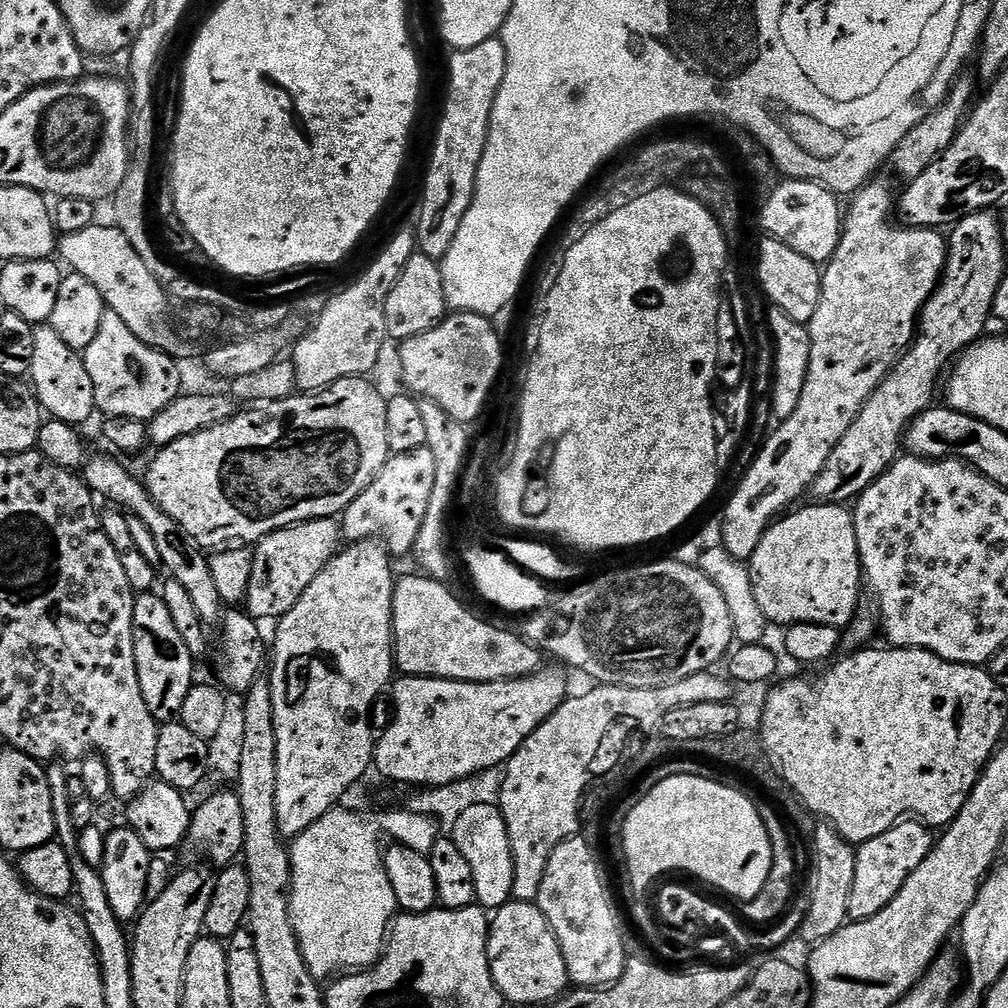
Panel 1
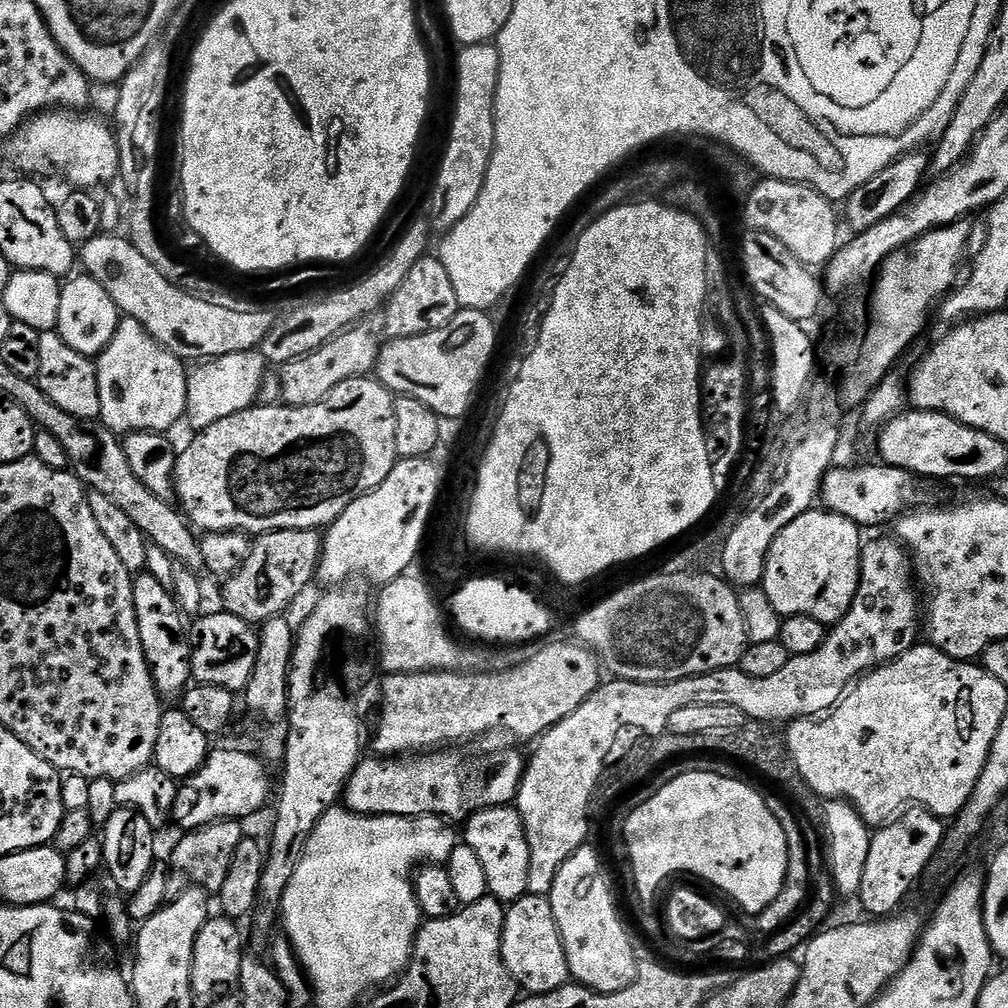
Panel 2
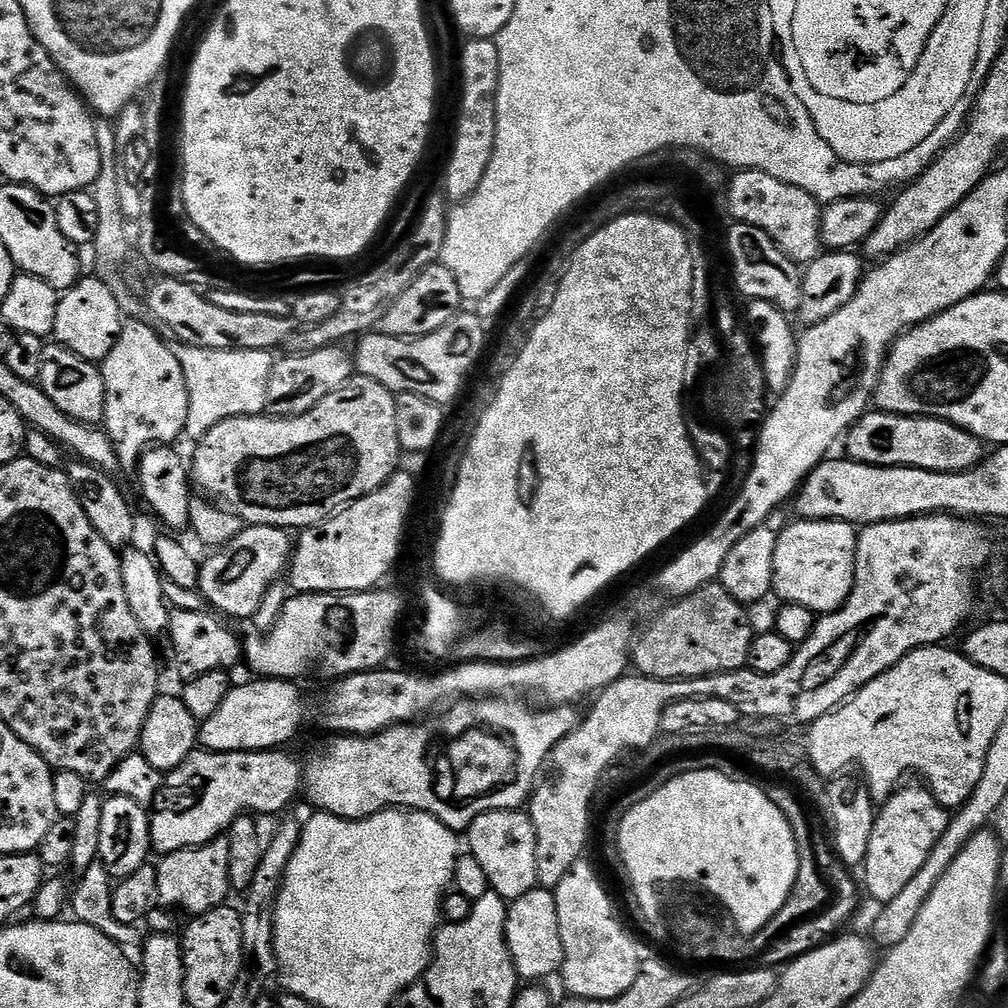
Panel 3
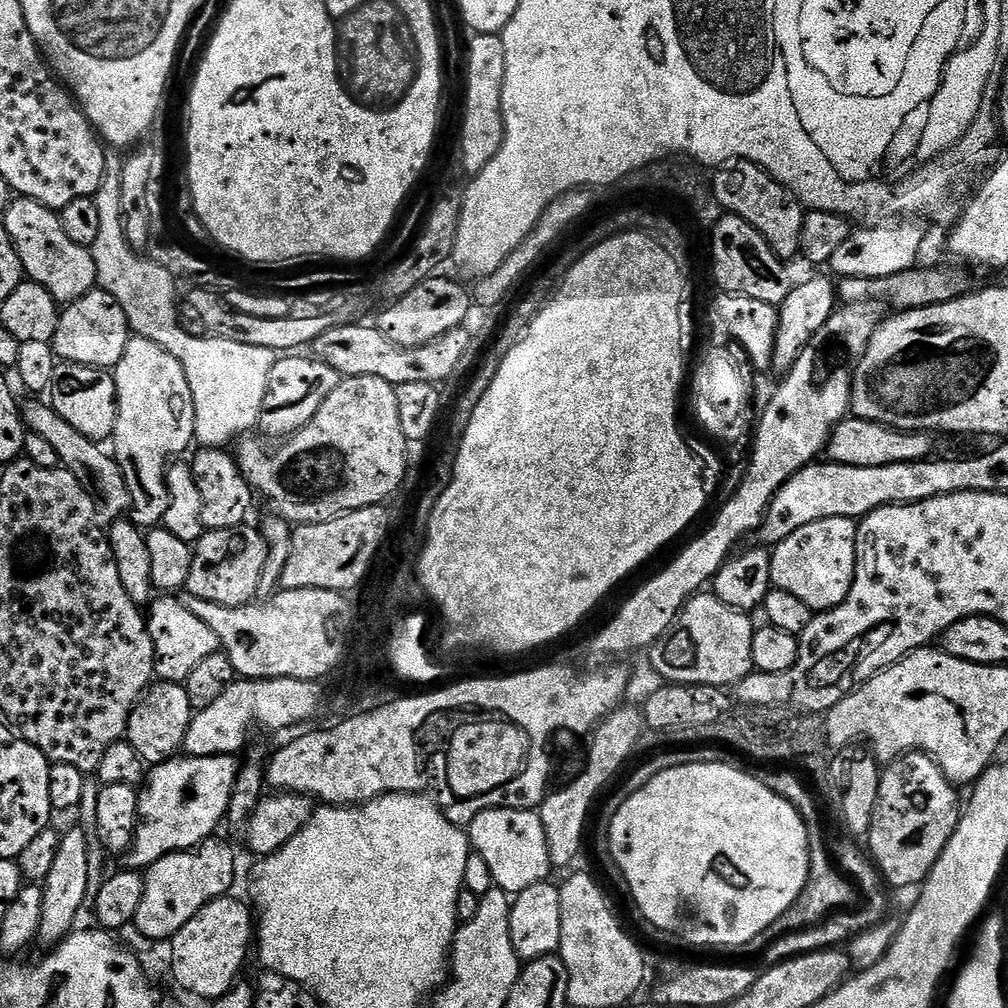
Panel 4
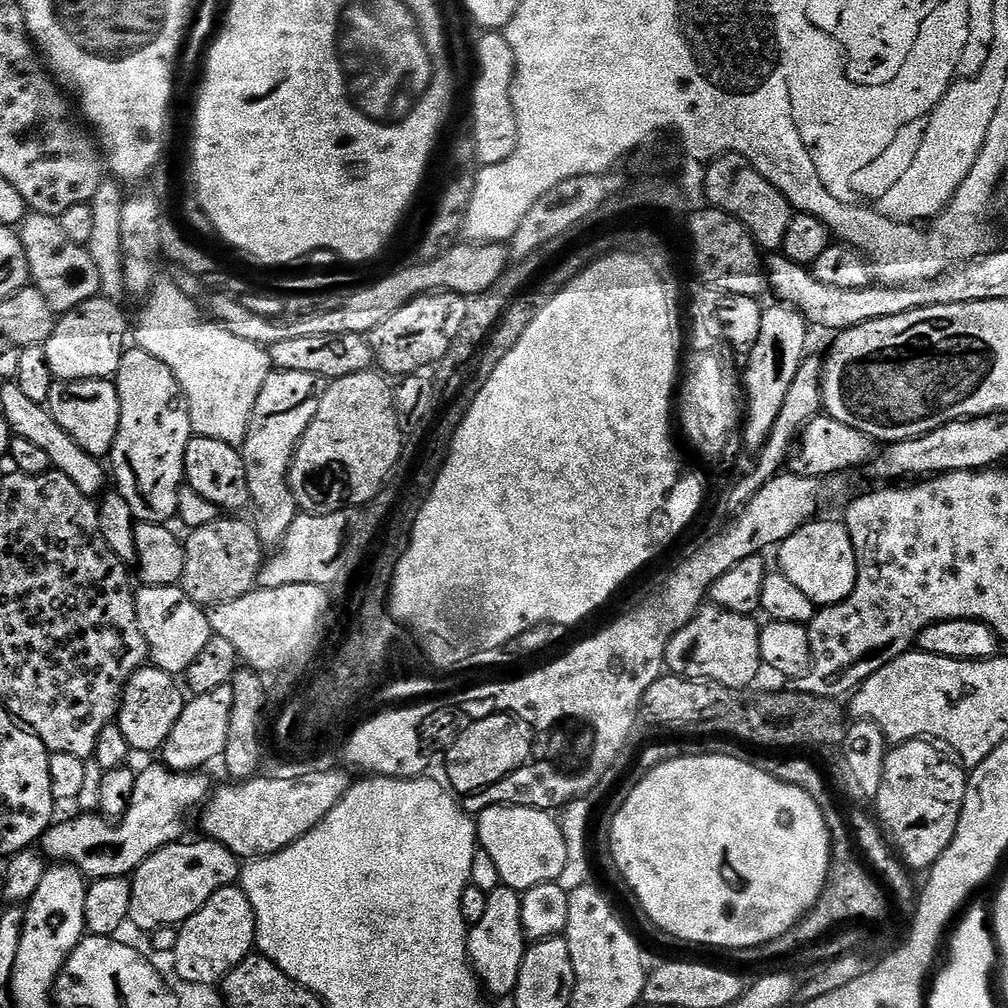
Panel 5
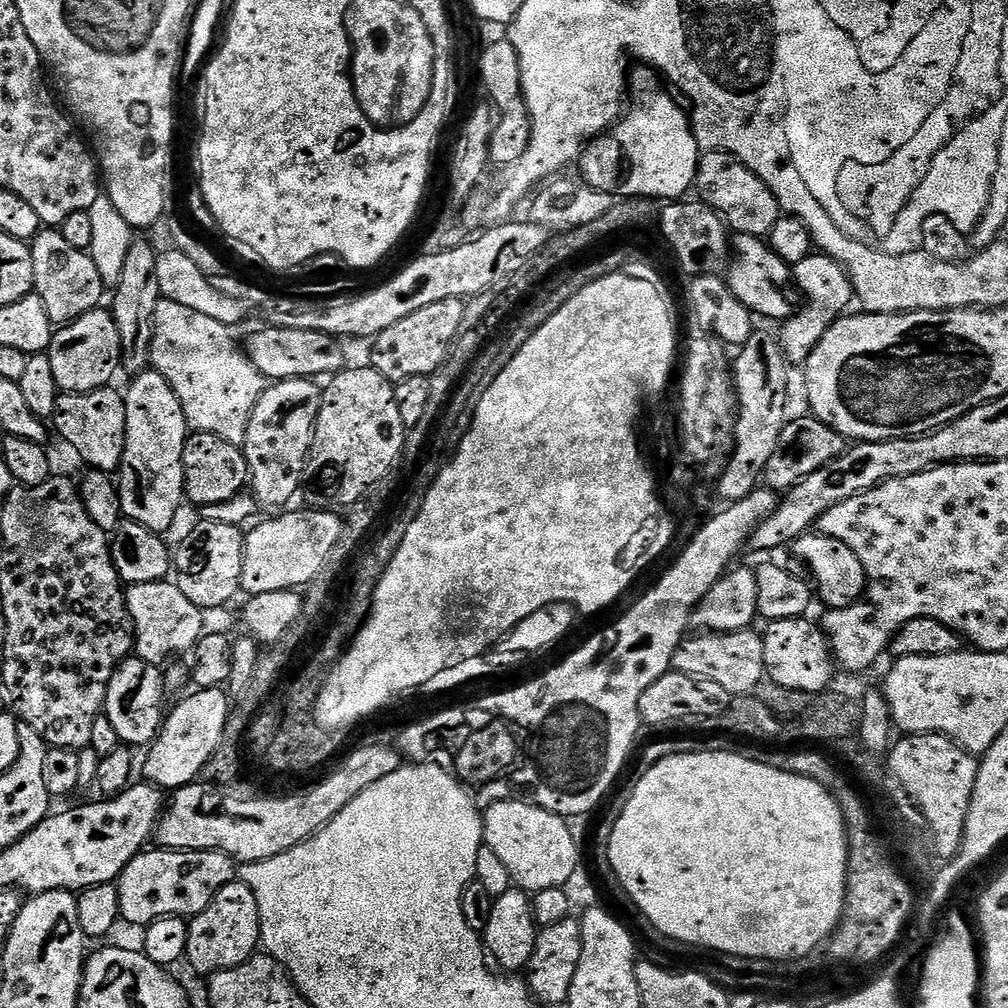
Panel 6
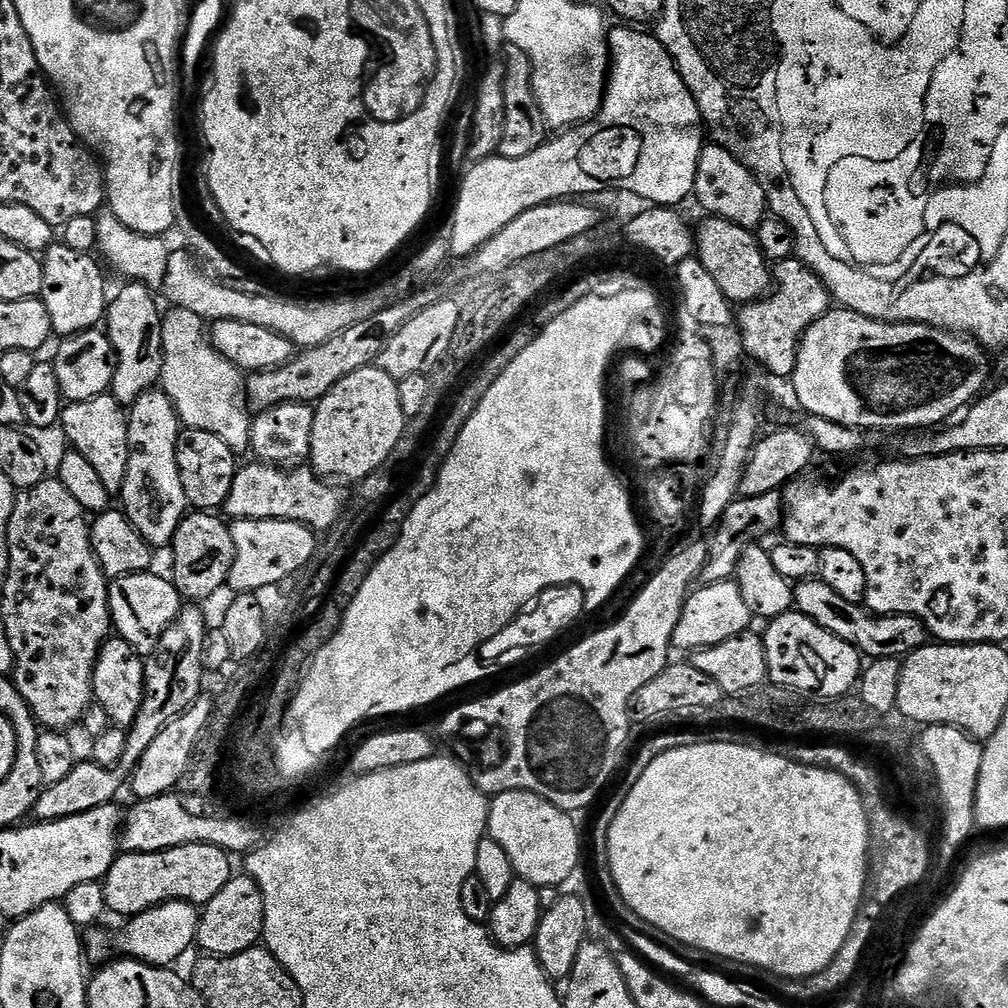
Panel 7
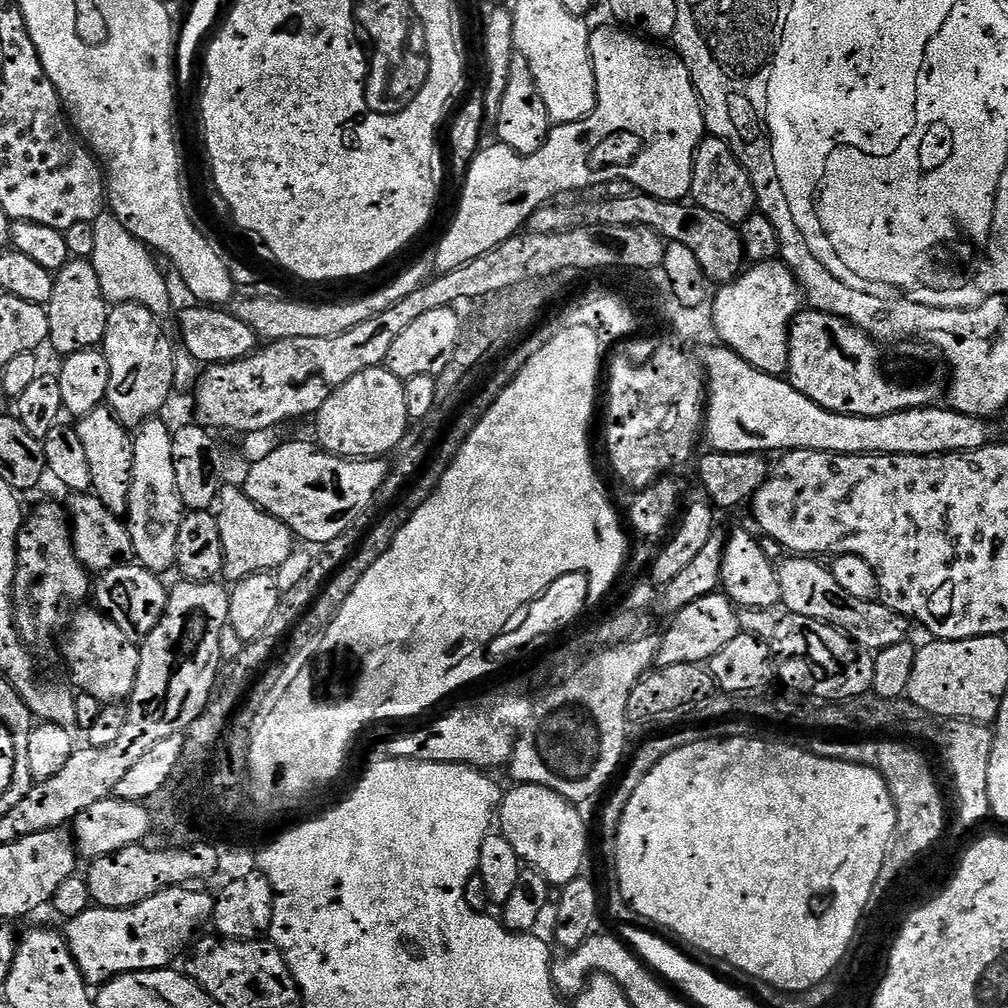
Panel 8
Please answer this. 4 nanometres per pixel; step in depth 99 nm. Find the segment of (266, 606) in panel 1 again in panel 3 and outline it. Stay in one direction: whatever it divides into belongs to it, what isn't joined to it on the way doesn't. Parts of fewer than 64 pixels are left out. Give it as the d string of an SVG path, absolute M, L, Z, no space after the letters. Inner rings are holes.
M254 524L246 526L231 542L224 545L223 548L213 551L212 556L206 559L200 565L200 583L198 591L205 601L217 613L225 612L228 616L233 616L236 620L251 621L256 615L256 611L262 606L262 600L266 598L266 590L270 590L272 584L277 583L281 579L280 576L289 571L290 561L294 551L294 540L285 529L271 528L265 524Z

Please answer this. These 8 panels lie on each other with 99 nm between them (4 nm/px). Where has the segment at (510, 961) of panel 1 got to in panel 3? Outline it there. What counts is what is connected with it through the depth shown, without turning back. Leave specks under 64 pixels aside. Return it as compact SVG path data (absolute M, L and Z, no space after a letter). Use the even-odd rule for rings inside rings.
M537 886L530 890L530 894L522 894L522 898L508 904L506 942L517 977L521 981L544 982L547 976L552 976L555 972L557 975L563 969L562 930L558 930L558 902L555 891Z

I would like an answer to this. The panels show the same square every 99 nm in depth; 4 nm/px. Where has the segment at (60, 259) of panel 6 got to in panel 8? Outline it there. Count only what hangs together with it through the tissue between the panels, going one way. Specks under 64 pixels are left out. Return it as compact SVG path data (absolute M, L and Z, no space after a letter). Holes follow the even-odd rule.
M72 258L54 276L54 294L50 294L47 343L60 358L103 345L110 304L99 289L98 277L91 259Z

